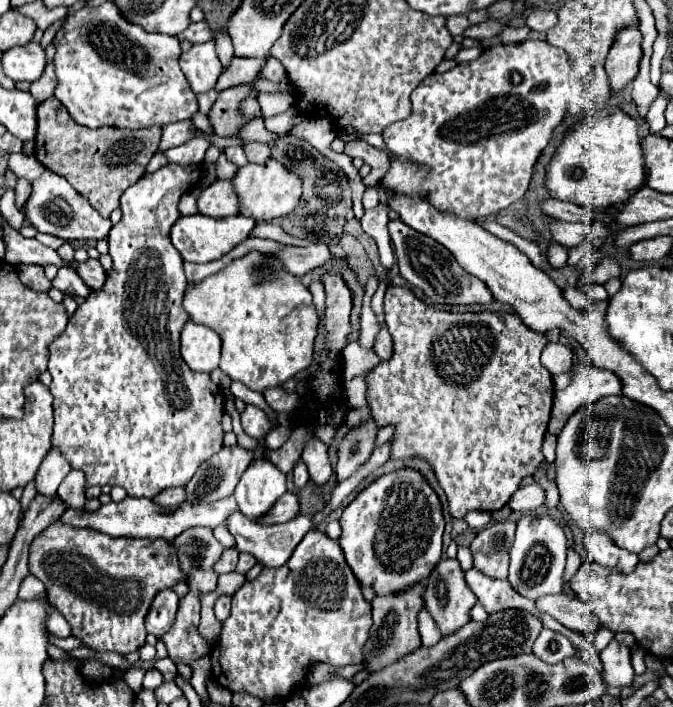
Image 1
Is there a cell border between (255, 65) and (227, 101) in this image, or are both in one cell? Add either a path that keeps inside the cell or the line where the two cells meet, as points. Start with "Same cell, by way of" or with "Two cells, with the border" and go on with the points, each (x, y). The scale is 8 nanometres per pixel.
Two cells, with the border (219, 93), (223, 92), (224, 90), (227, 90), (228, 88), (234, 88), (235, 85), (245, 85), (245, 83), (252, 84)

